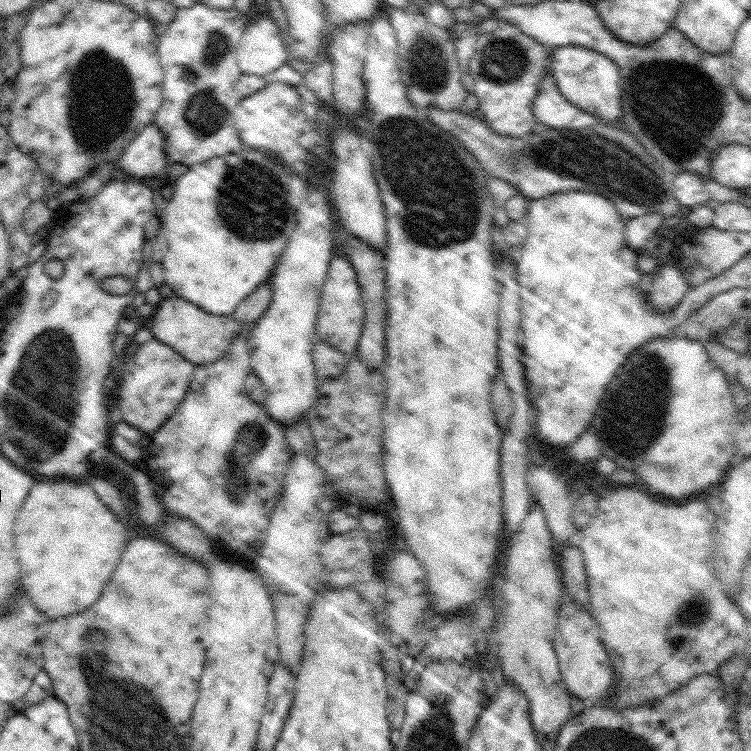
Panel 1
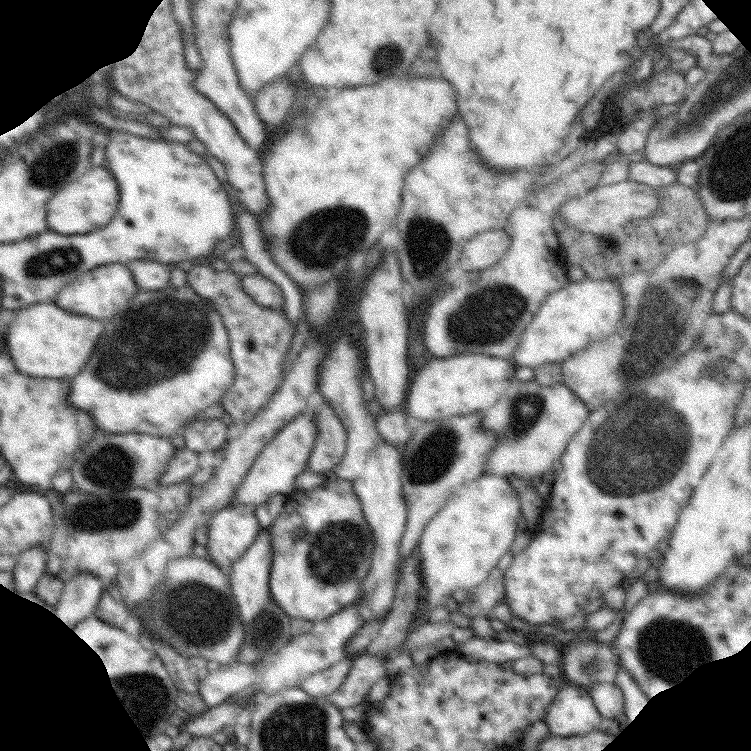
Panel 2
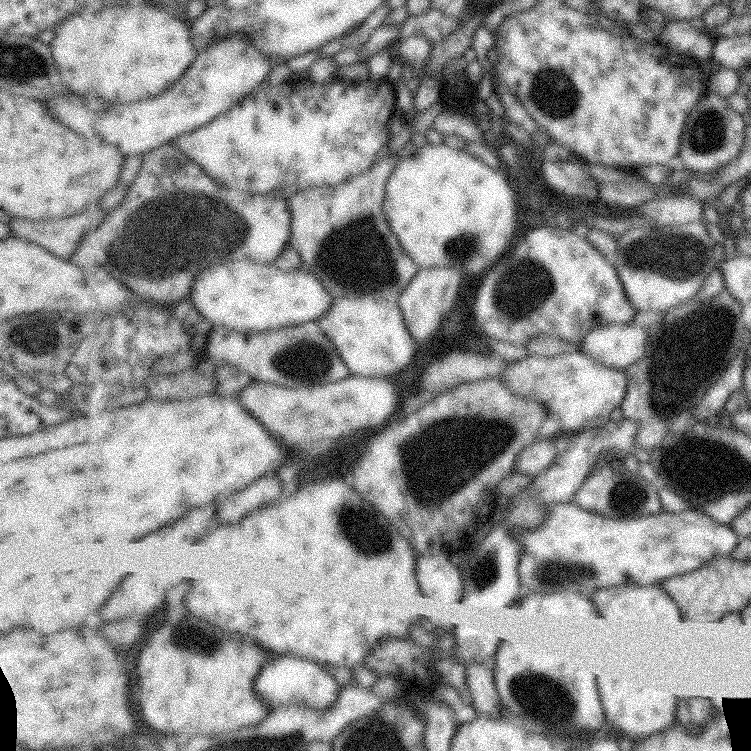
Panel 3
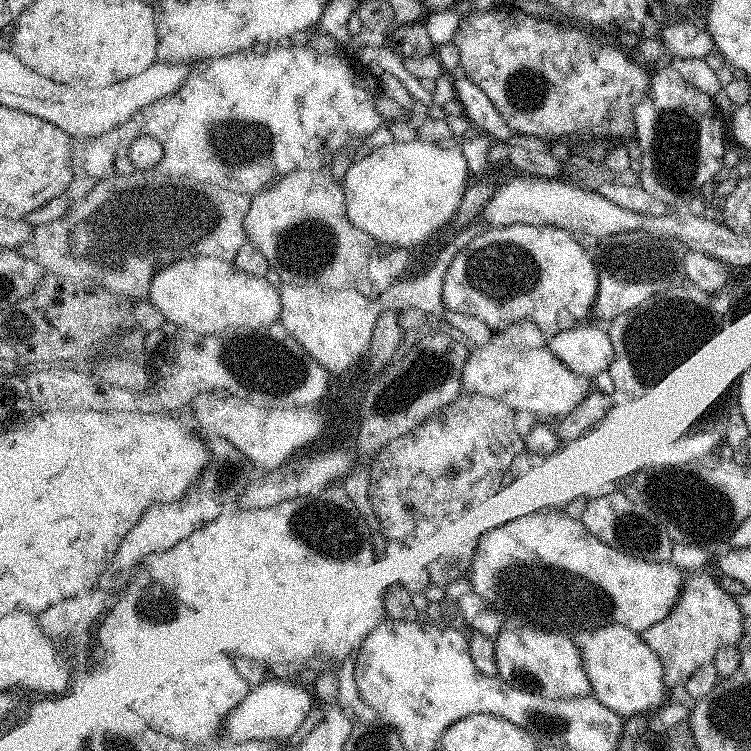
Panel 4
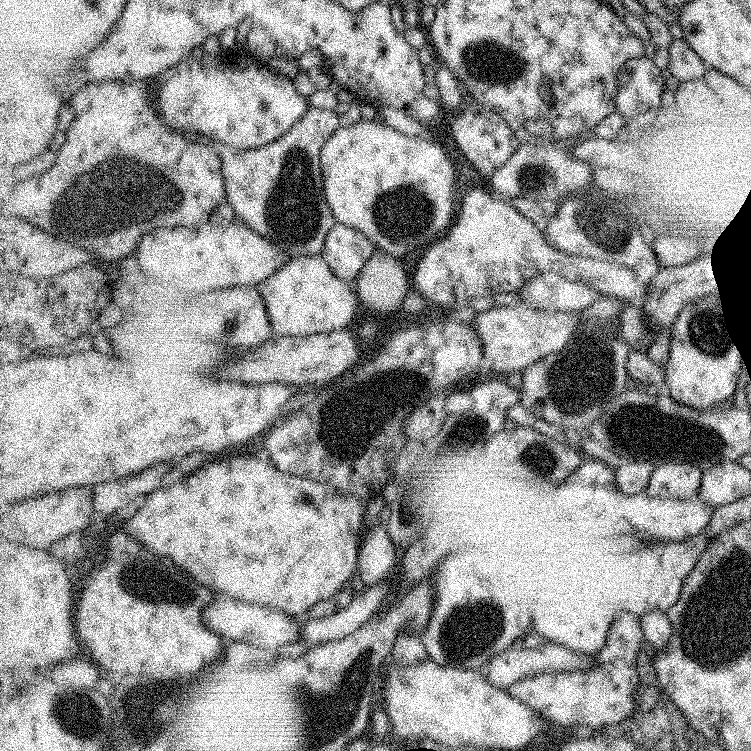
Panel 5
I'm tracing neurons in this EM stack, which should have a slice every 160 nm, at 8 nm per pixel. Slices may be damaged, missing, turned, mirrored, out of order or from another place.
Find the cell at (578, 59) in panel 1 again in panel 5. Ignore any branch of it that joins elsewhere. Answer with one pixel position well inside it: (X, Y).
(486, 596)

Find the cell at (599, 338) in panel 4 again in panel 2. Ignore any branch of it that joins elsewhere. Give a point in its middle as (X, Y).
(231, 530)

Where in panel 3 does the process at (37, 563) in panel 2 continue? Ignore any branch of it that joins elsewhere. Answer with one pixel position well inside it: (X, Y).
(724, 512)

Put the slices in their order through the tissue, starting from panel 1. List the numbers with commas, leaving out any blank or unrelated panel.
1, 5, 3, 4, 2

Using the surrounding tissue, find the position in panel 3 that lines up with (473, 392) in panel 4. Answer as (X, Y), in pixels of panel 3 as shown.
(484, 401)

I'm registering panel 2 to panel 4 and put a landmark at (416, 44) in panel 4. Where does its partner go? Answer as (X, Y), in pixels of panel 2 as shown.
(546, 659)

